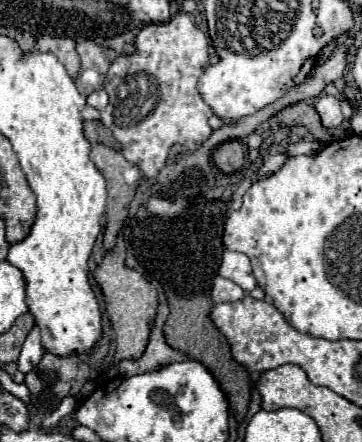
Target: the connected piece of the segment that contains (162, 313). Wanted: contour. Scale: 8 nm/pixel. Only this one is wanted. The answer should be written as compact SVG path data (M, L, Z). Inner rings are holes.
M160 303L158 305L157 314L154 320L152 333L150 333L150 343L144 351L144 355L136 361L120 361L120 373L124 377L130 377L130 375L138 375L138 373L148 373L148 371L156 371L168 363L174 363L174 361L186 361L188 355L178 351L178 349L172 349L166 339L164 339L164 333L162 333L162 325L166 321L166 303Z

